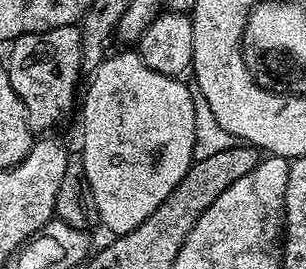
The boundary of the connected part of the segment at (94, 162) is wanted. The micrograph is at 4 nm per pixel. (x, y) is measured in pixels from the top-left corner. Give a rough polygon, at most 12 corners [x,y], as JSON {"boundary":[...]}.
{"boundary":[[116,50],[81,95],[99,223],[137,229],[194,160],[192,88]]}

